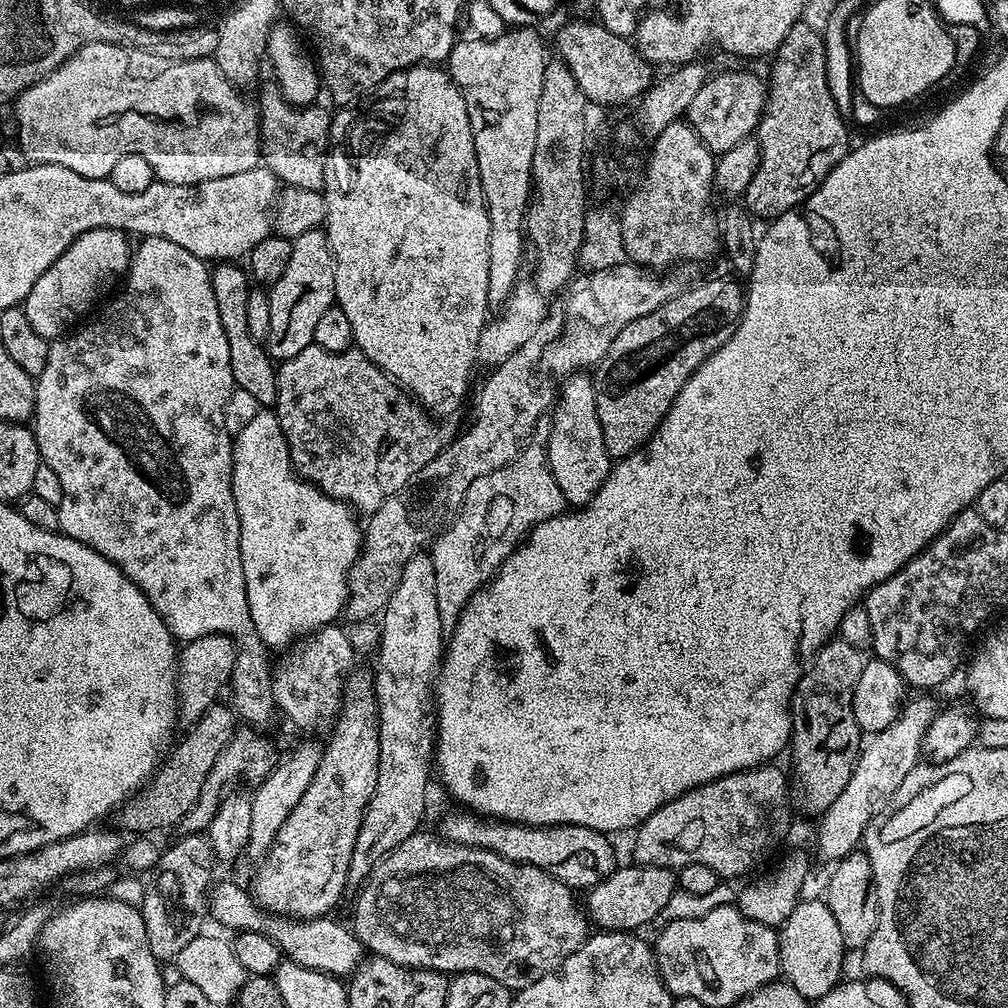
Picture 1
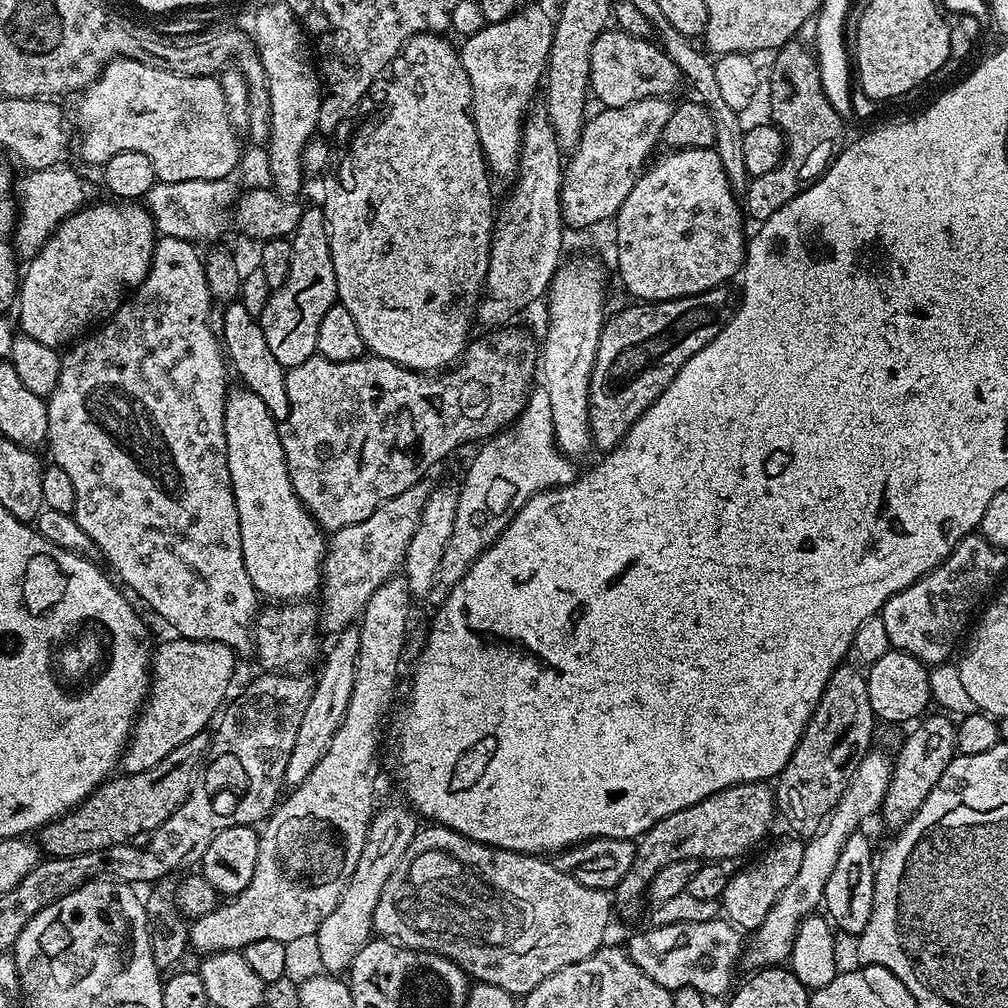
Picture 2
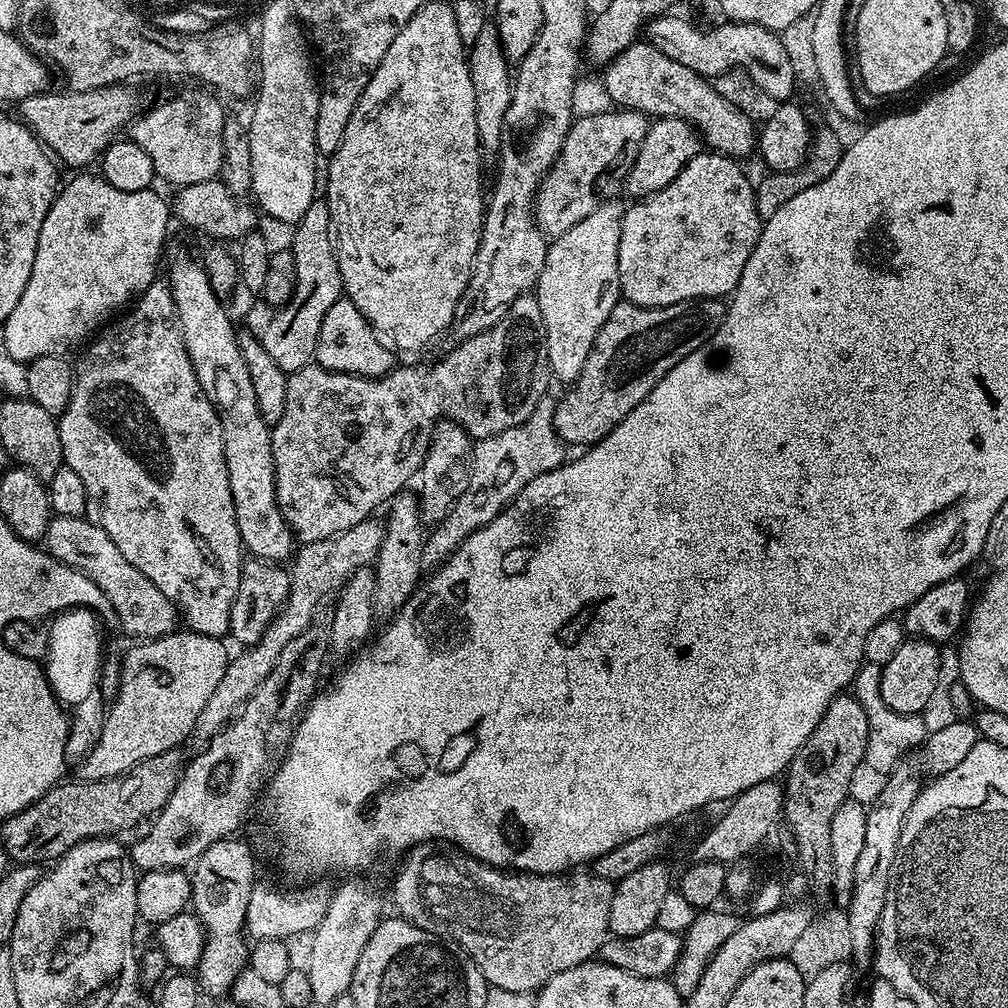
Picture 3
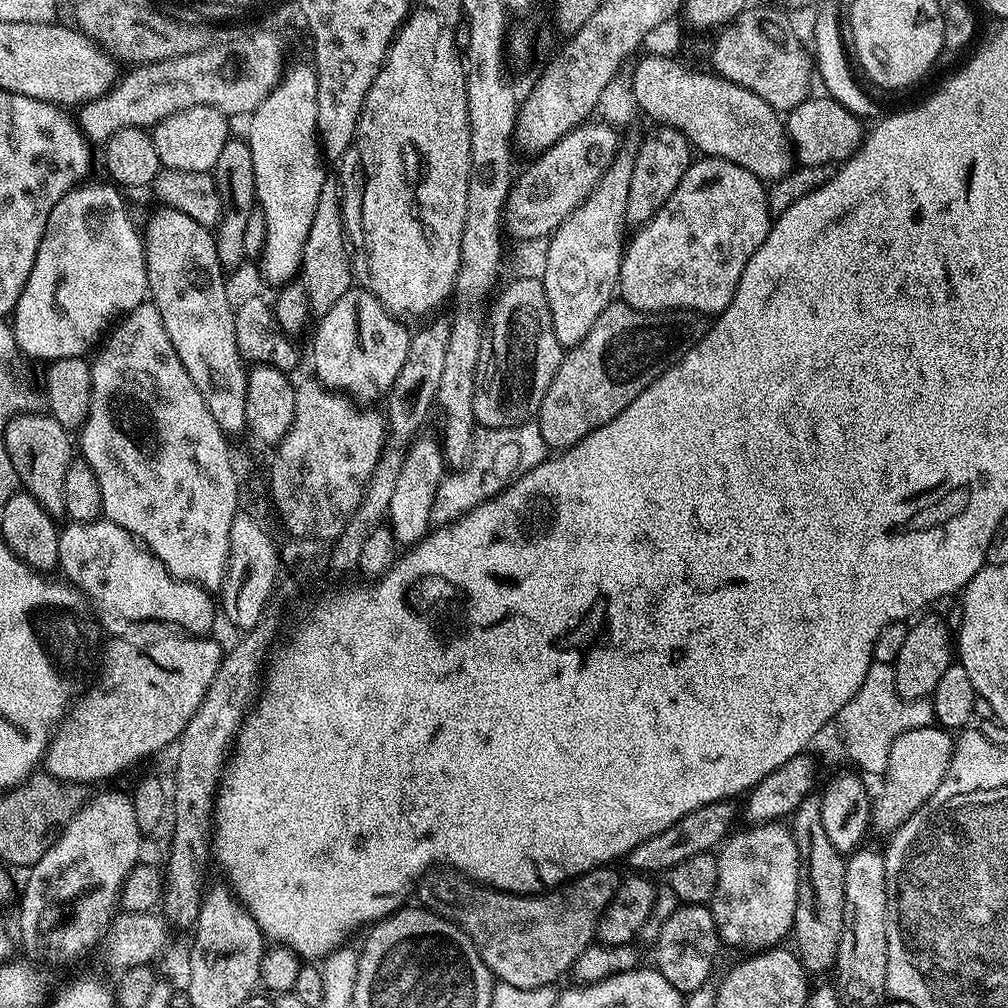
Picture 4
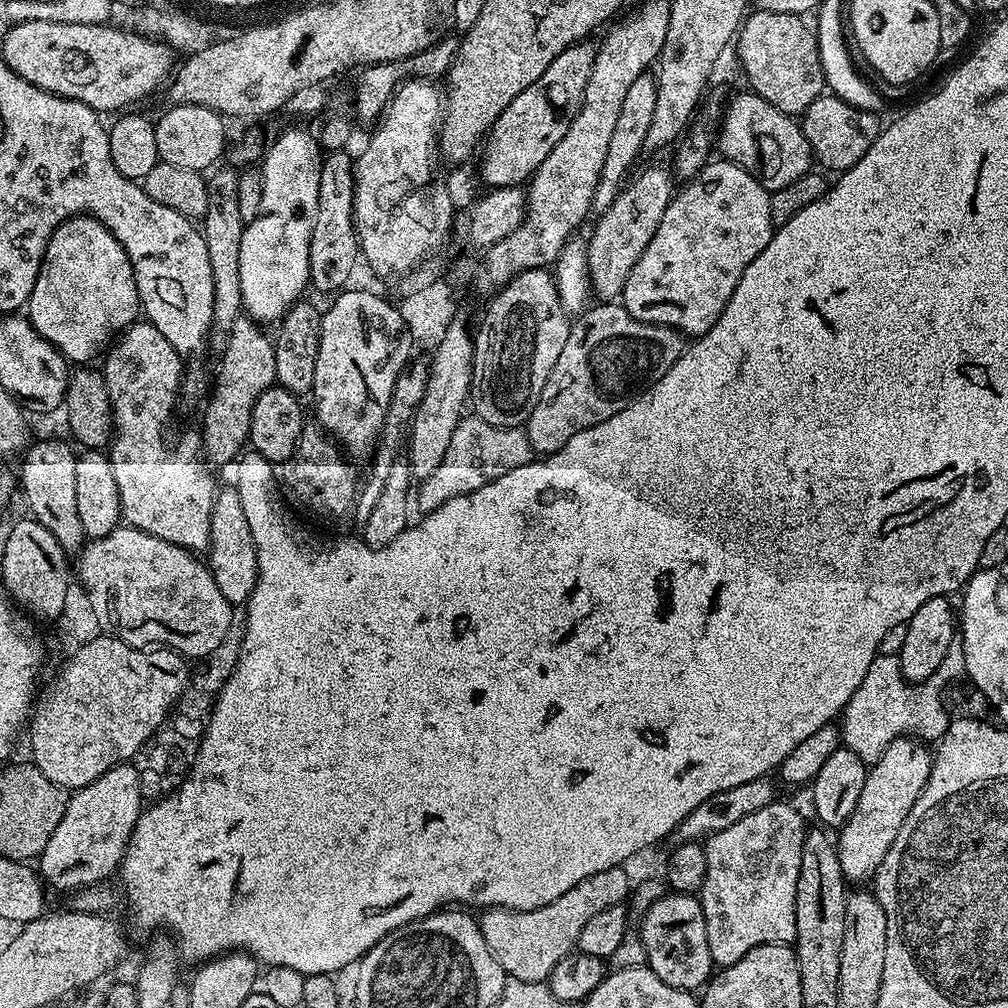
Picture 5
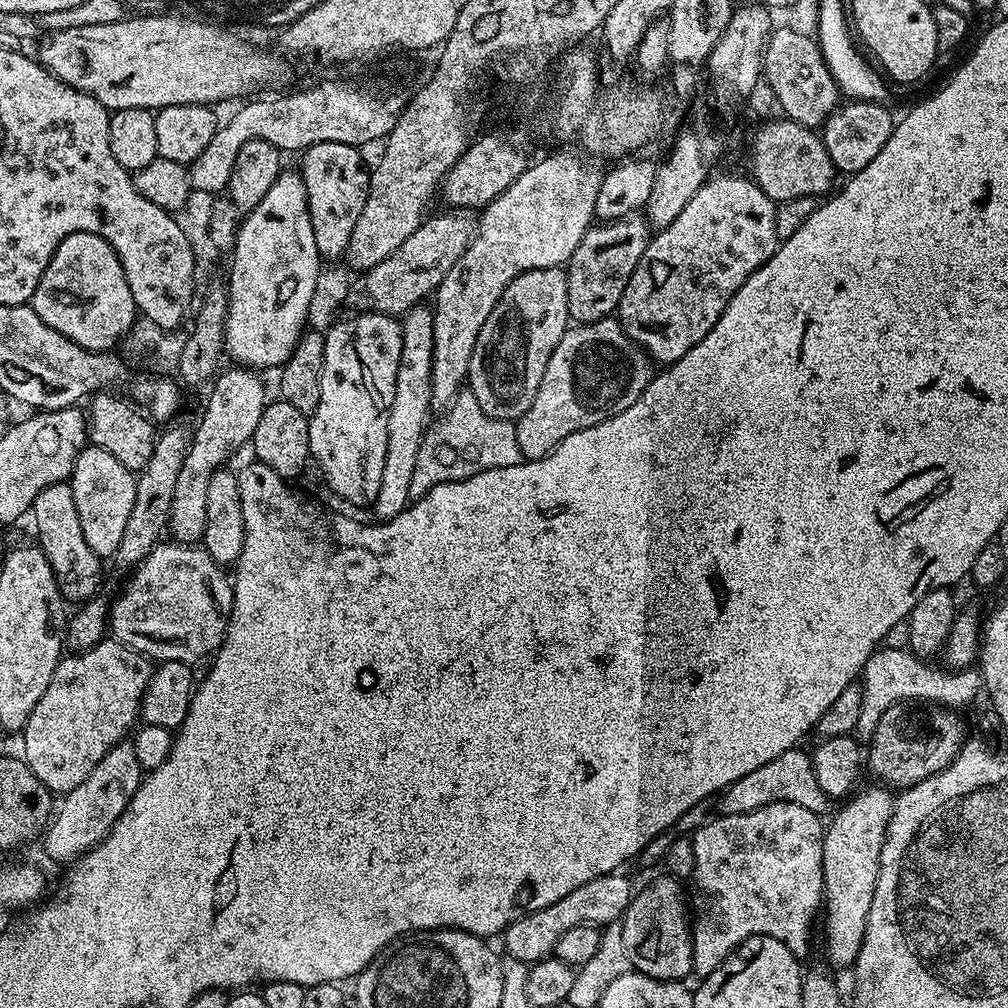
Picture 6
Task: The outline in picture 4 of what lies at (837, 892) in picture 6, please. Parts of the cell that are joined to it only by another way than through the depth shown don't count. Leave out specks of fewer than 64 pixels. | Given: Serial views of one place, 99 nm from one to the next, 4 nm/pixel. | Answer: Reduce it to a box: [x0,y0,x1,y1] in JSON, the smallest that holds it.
[870,726,953,834]

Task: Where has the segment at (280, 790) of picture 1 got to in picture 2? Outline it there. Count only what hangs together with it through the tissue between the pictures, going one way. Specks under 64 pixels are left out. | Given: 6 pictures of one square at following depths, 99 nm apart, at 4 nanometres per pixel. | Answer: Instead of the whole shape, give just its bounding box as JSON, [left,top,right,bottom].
[284,626,359,786]

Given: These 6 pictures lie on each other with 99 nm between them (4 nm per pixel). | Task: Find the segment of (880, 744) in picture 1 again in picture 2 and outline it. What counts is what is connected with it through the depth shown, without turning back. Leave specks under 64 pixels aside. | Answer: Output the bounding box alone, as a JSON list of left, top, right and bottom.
[742,750,893,970]

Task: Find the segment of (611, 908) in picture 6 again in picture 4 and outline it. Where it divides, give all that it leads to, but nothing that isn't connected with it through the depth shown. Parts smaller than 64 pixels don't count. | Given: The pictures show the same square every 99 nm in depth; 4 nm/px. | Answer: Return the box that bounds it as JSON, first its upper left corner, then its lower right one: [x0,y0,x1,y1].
[418,866,622,988]

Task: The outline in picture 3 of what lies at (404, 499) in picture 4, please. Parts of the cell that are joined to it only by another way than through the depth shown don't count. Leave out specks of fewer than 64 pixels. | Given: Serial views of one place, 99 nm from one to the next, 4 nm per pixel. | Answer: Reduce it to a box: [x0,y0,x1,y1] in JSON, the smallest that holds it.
[374,490,426,618]

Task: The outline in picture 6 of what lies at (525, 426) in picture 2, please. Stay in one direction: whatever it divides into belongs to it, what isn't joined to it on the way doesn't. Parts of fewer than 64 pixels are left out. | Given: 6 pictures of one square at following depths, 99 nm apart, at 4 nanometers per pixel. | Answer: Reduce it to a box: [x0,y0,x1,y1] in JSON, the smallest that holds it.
[409,390,522,501]

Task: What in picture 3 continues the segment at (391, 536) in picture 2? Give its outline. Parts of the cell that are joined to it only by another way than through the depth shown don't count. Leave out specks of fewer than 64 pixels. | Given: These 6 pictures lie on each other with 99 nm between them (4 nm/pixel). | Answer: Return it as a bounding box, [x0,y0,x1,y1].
[195,518,383,742]

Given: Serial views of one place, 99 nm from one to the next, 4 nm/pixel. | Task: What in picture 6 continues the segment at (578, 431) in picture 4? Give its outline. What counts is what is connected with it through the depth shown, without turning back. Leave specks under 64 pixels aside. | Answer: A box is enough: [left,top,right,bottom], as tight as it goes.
[515,318,654,460]

